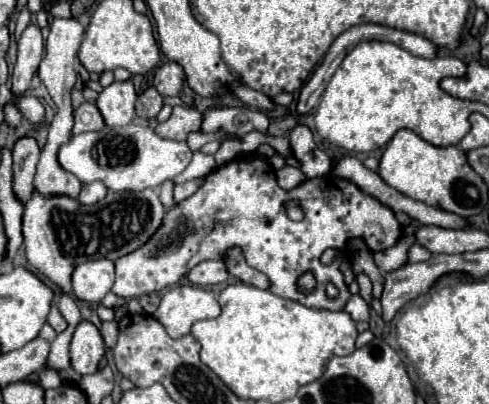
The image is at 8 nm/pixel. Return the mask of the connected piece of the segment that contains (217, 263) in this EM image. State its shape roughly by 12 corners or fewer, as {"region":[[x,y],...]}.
{"region":[[205,260],[189,272],[197,286],[229,278],[223,260]]}

